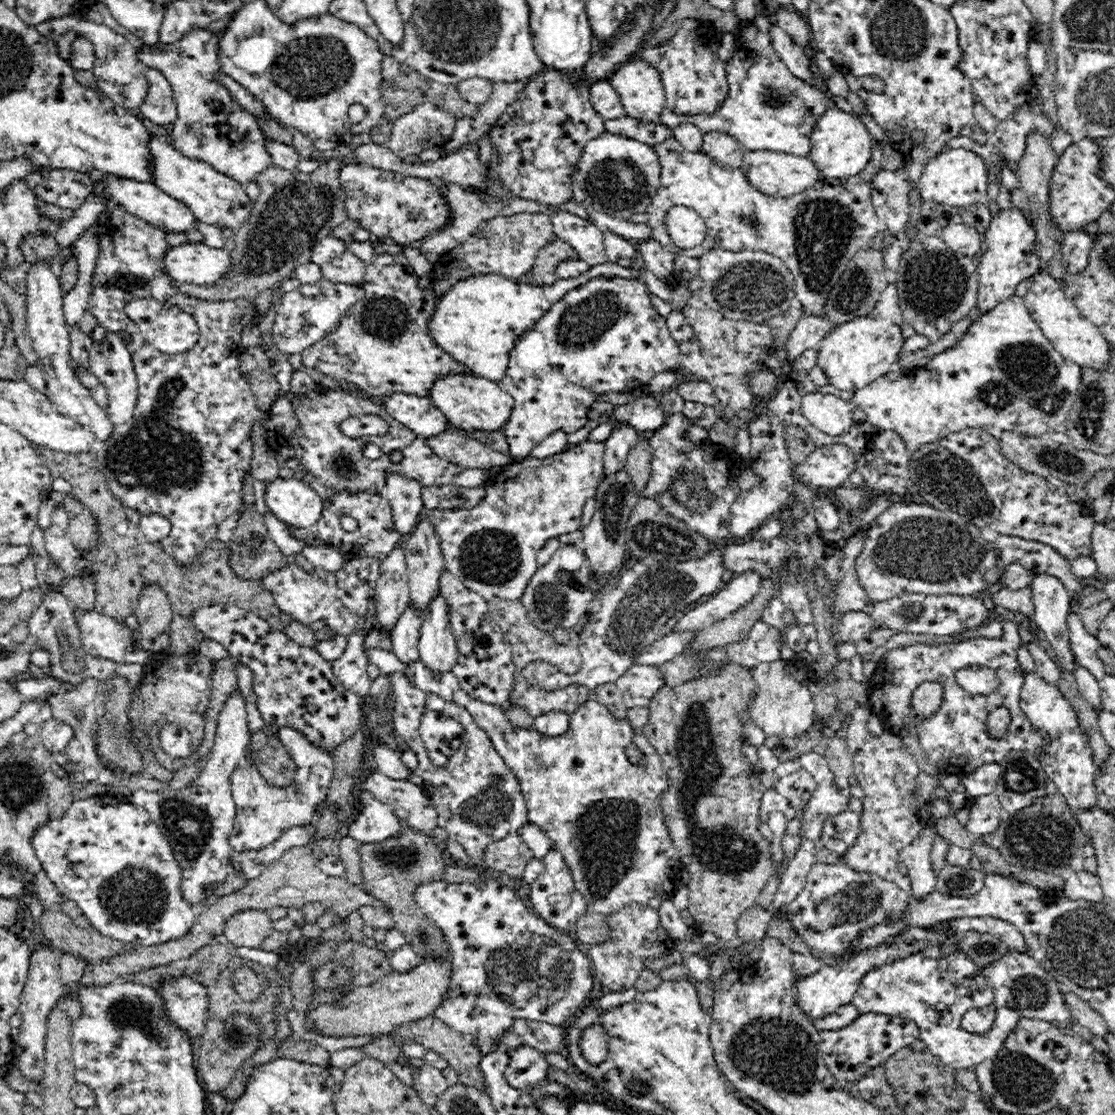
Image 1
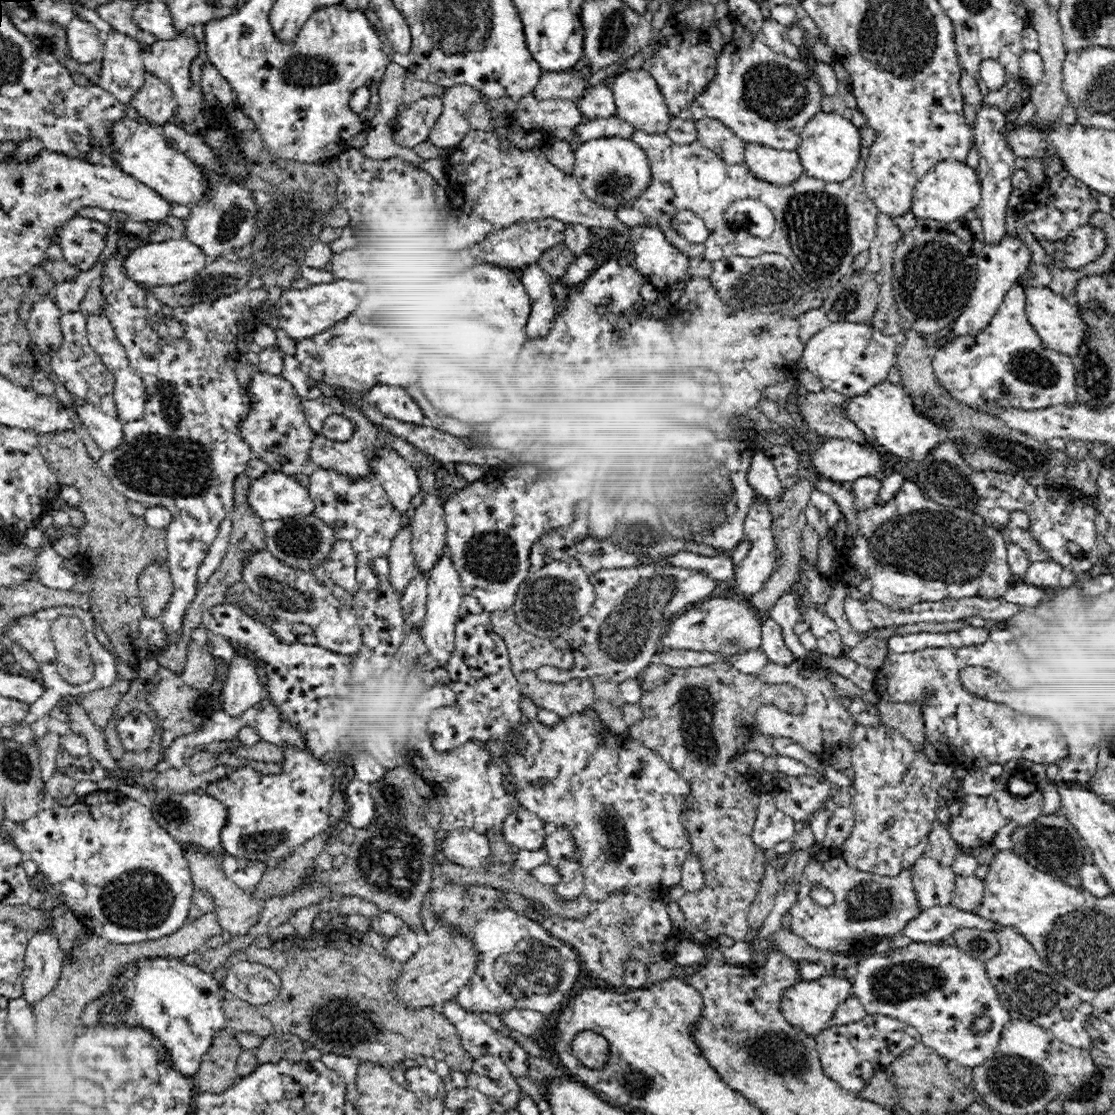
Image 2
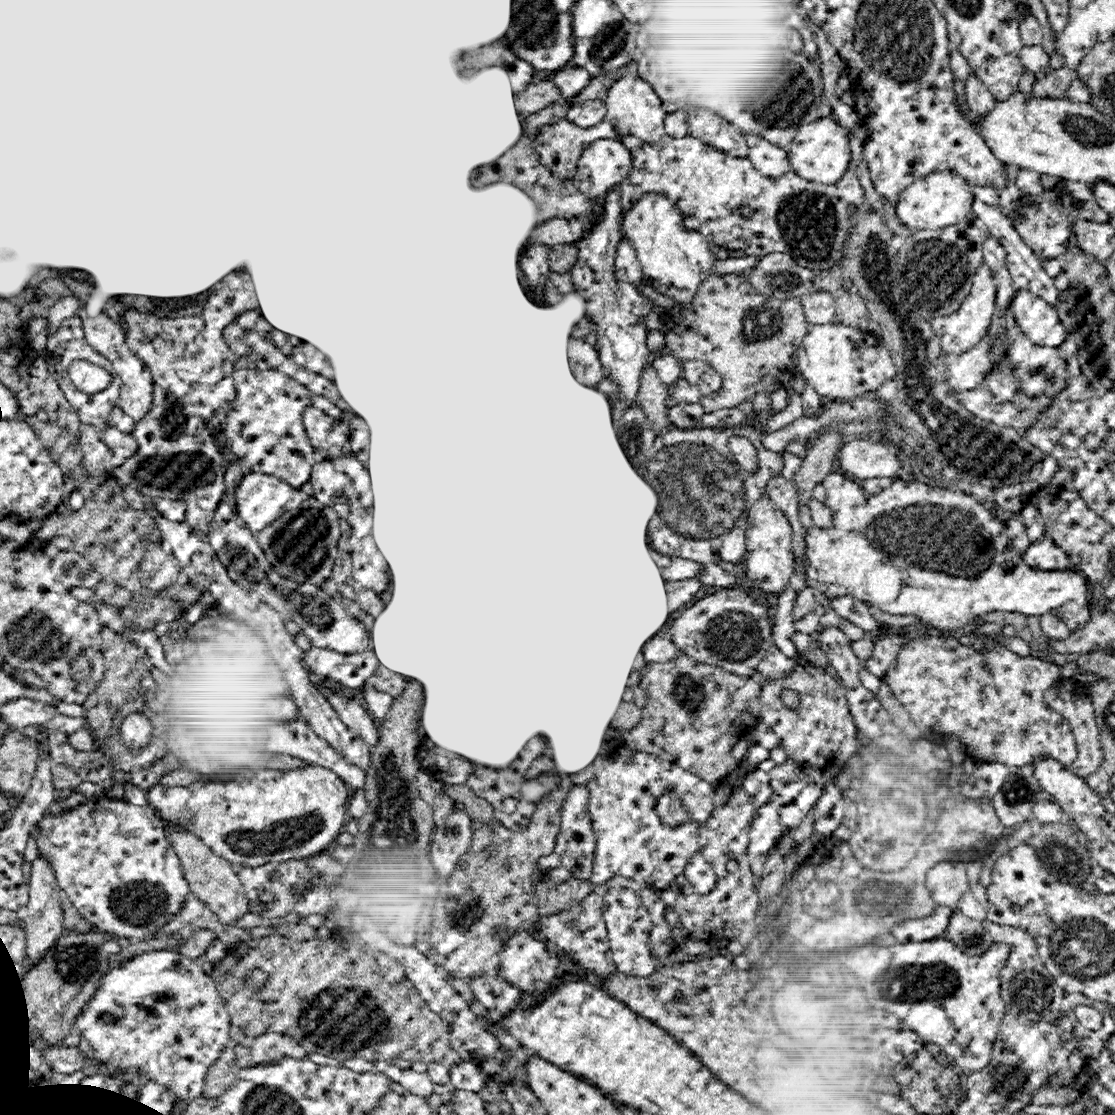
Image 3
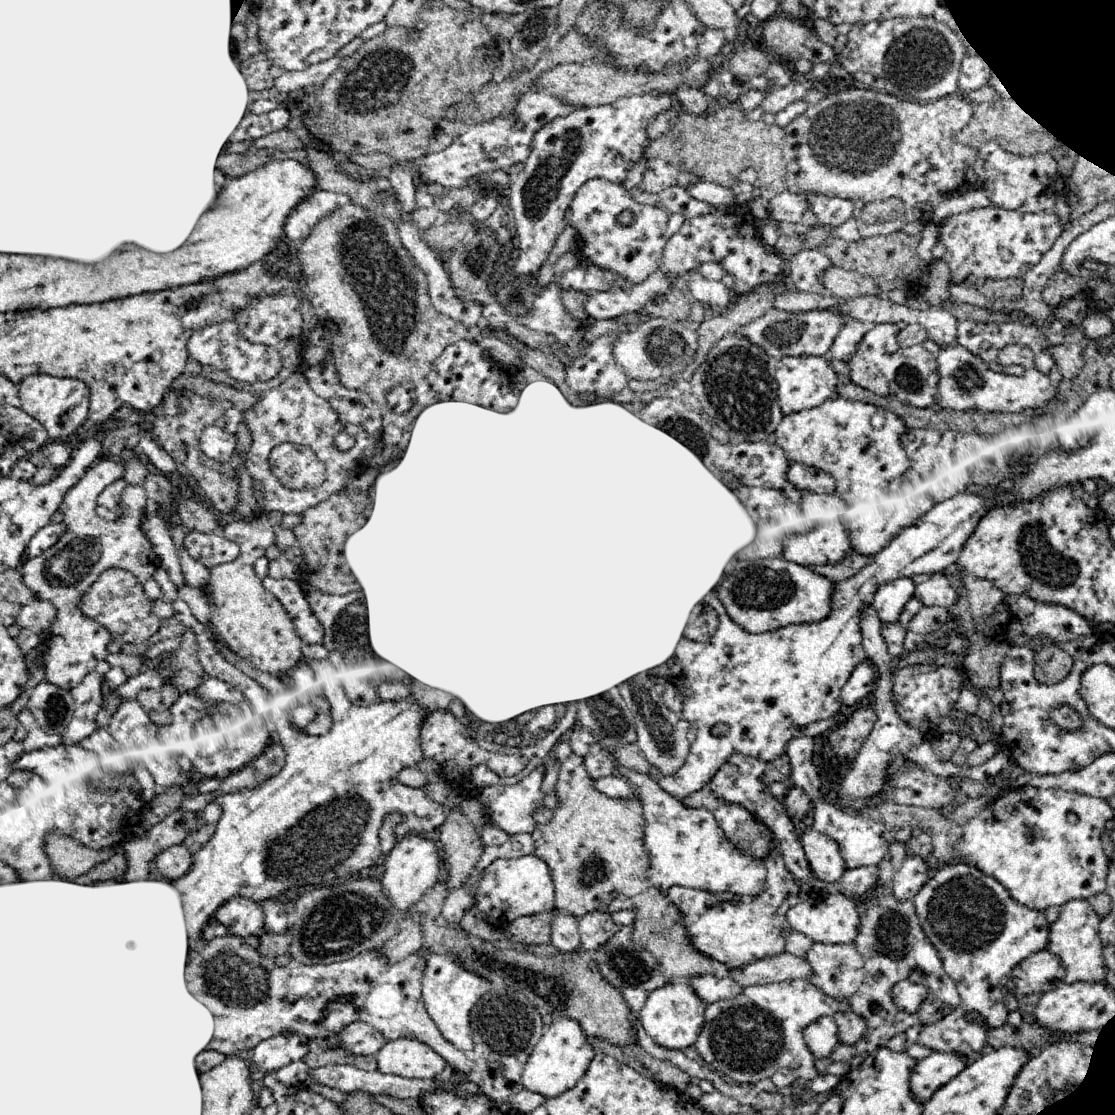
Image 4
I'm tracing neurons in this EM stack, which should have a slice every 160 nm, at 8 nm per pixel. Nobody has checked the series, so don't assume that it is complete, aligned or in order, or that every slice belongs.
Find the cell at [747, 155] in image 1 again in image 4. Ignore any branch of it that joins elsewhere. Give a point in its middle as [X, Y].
[709, 989]

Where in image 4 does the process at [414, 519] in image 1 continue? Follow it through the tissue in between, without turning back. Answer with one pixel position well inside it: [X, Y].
[765, 517]

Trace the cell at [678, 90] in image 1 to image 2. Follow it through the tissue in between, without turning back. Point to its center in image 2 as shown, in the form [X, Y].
[685, 67]

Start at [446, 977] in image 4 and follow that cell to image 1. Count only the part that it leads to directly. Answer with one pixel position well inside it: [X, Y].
[1010, 257]

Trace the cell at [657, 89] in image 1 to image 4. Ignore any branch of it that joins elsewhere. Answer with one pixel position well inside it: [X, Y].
[826, 917]

